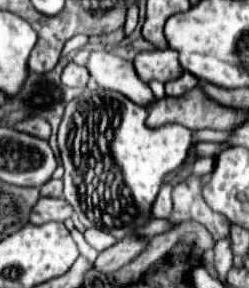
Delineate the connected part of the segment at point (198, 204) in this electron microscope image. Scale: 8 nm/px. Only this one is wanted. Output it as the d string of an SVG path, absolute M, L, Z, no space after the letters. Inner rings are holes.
M189 176L185 182L177 184L173 188L173 214L171 220L175 224L183 222L183 220L197 220L201 222L215 240L225 238L229 234L229 224L227 218L219 216L217 212L213 212L203 196L201 196L201 184L199 178Z

